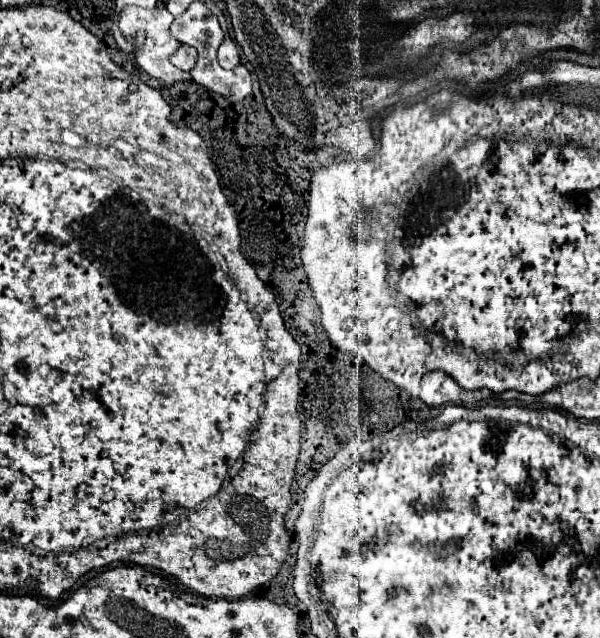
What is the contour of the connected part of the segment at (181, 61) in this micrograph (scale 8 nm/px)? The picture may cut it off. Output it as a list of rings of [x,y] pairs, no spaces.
[[[180,45],[172,55],[170,55],[170,63],[176,65],[178,69],[182,71],[190,71],[194,67],[194,61],[196,61],[198,53],[194,47],[190,45]]]

